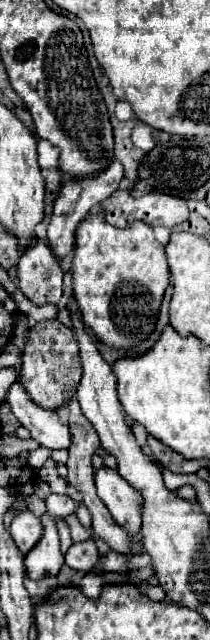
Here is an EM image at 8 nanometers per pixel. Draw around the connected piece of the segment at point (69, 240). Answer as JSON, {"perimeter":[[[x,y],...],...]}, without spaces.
{"perimeter":[[[113,161],[109,165],[109,169],[97,173],[97,175],[91,175],[91,177],[85,177],[85,179],[69,179],[63,189],[61,189],[61,195],[59,199],[55,201],[55,209],[53,209],[53,215],[51,215],[51,221],[49,221],[49,229],[47,229],[47,235],[53,243],[53,255],[57,261],[65,259],[73,247],[75,247],[75,231],[77,231],[77,225],[85,219],[87,211],[101,203],[103,199],[111,197],[113,191],[119,189],[119,183],[123,179],[123,165],[119,161]]]}

